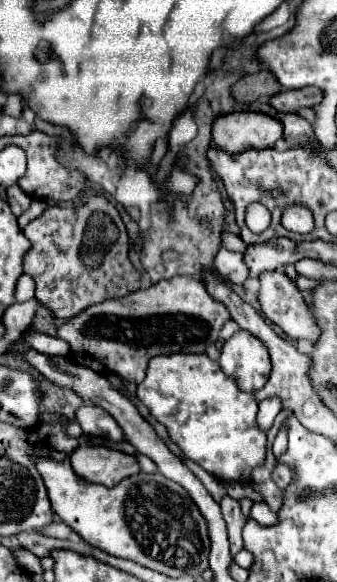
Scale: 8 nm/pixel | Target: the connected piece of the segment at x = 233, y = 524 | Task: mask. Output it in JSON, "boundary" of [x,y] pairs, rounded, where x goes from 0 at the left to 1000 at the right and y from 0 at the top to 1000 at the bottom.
{"boundary":[[[668,851],[656,857],[656,878],[662,878],[662,888],[674,895],[674,912],[680,912],[680,933],[685,933],[685,954],[697,954],[703,947],[721,943],[721,923],[715,923],[715,912],[733,899],[733,888],[715,881],[715,868],[709,861],[685,857],[680,851]]]}

